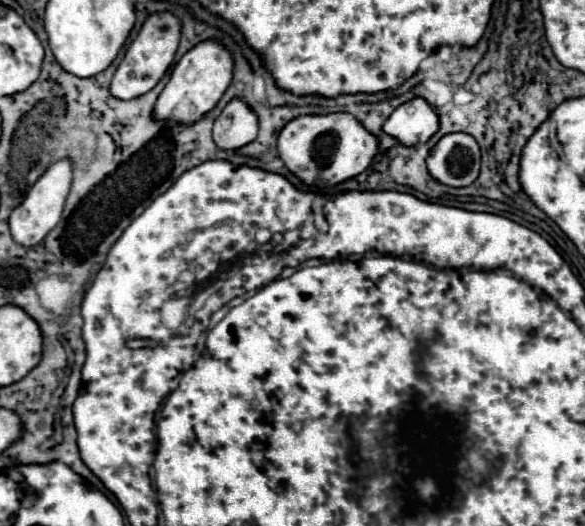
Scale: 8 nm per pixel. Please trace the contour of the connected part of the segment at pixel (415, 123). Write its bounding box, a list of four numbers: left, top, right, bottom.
[384,97,440,145]

